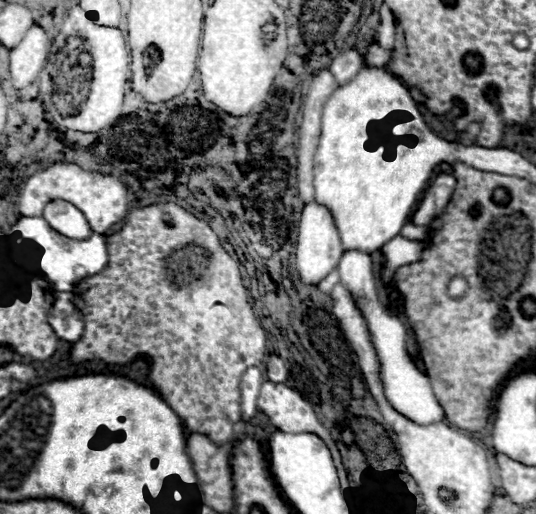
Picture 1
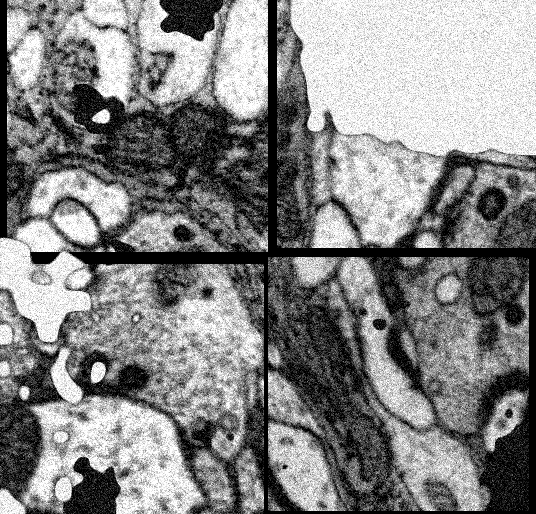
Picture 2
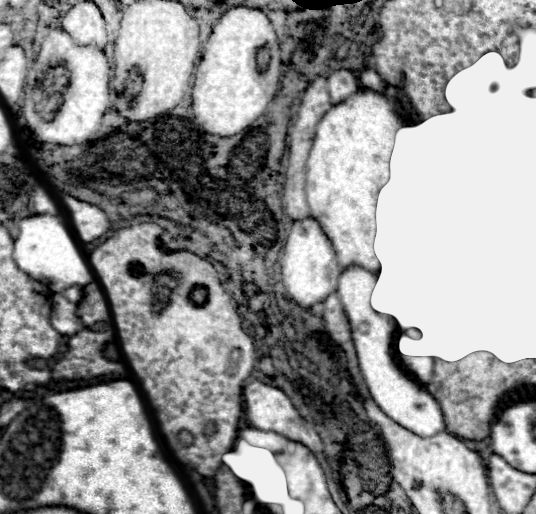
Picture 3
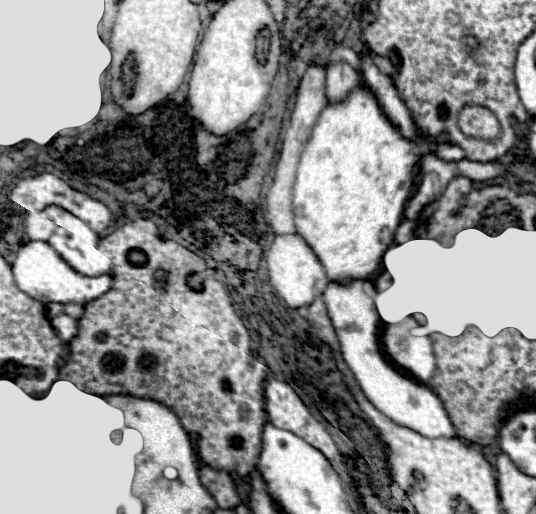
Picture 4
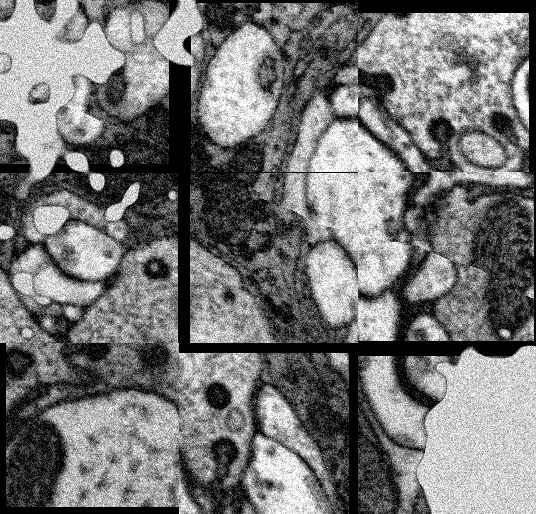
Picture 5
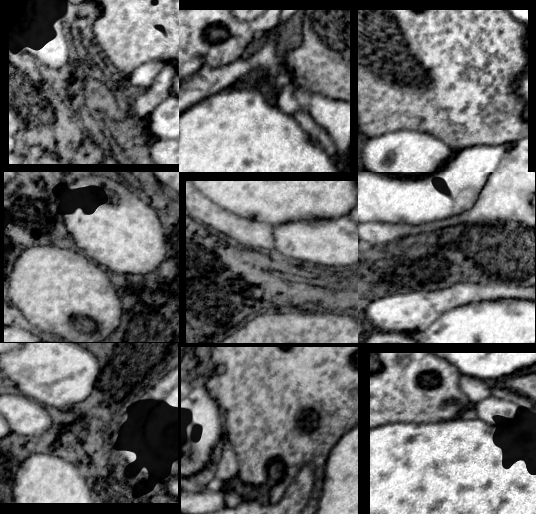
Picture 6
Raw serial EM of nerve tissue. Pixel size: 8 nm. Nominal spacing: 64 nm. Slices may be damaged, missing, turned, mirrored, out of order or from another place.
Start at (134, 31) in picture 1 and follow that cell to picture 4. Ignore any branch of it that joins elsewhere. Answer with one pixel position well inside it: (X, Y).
(154, 40)

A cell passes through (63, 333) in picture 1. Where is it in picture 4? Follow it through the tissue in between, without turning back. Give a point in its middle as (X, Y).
(66, 328)

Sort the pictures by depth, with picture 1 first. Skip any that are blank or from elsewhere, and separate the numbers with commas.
1, 2, 3, 4, 5, 6

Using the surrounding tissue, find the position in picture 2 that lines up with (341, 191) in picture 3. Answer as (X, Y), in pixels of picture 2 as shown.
(364, 184)

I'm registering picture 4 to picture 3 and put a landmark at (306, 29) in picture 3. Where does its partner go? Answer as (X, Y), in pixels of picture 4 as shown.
(307, 7)

